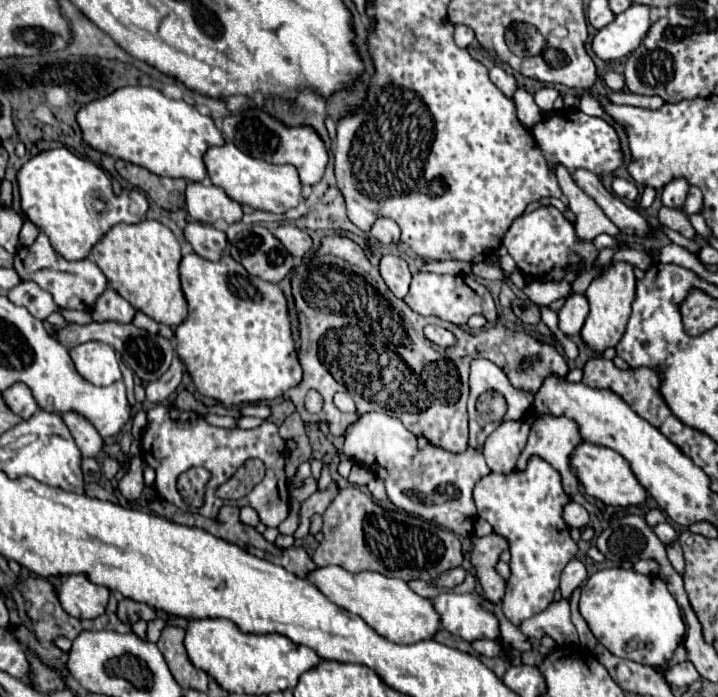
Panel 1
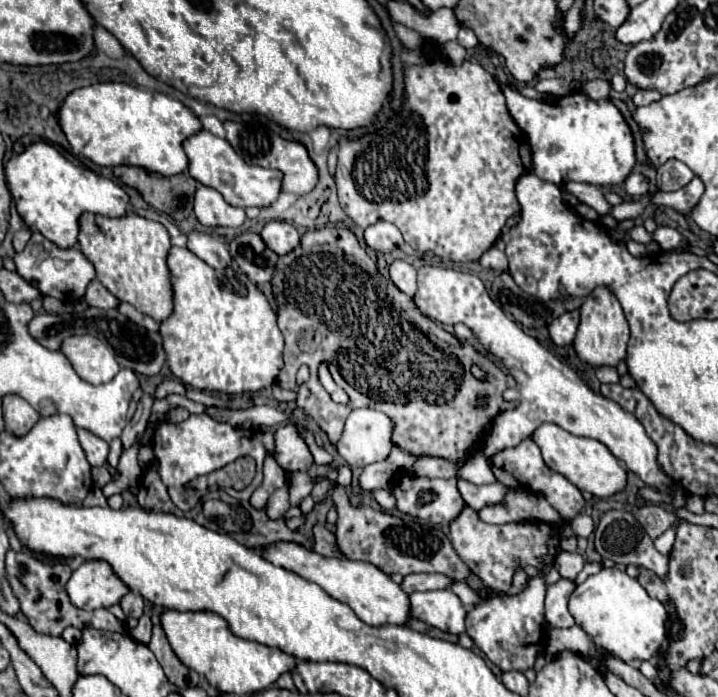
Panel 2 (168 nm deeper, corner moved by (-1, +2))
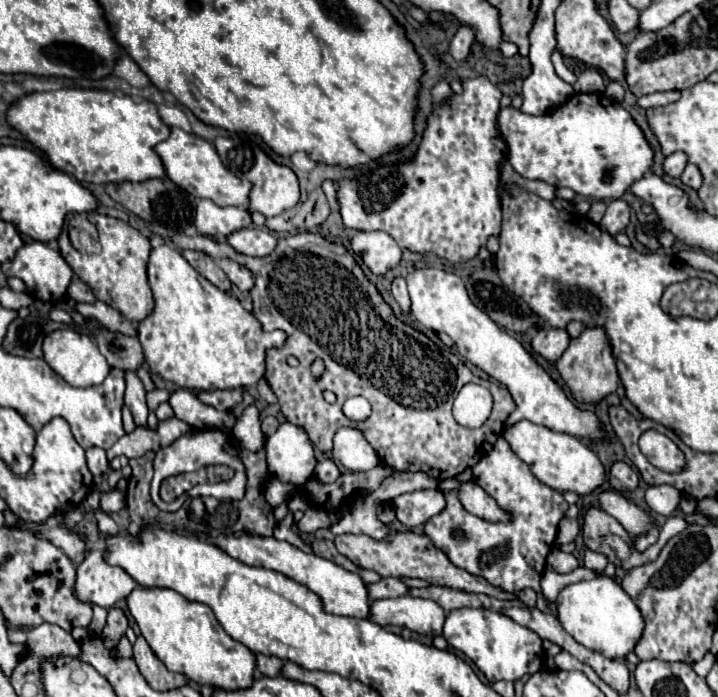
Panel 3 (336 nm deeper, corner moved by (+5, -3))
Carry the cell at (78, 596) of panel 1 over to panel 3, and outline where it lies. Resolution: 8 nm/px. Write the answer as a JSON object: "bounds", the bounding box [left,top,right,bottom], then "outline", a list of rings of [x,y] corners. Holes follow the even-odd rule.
{"bounds":[76,550,136,608],"outline":[[[104,550],[88,552],[84,562],[78,566],[76,596],[80,596],[80,600],[88,600],[90,604],[112,608],[134,588],[136,580],[132,580],[126,570],[110,566],[104,560]]]}

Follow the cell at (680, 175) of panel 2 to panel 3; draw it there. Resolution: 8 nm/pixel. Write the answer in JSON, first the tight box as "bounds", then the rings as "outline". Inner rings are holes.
{"bounds":[664,152,688,178],"outline":[[[672,152],[664,160],[664,172],[672,178],[678,178],[682,174],[682,170],[686,168],[686,164],[688,164],[688,156],[684,152]]]}

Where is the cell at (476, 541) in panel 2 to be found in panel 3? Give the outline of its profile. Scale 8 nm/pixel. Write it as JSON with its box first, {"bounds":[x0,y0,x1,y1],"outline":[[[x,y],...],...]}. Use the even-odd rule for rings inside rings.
{"bounds":[424,436,568,592],"outline":[[[502,436],[496,440],[494,448],[472,468],[472,472],[474,482],[484,488],[502,510],[510,514],[510,520],[486,522],[466,512],[454,492],[442,490],[446,508],[424,524],[424,534],[438,550],[448,556],[454,566],[474,576],[484,576],[490,584],[496,584],[508,592],[520,592],[524,588],[540,592],[540,576],[544,572],[546,556],[556,540],[558,522],[568,508],[566,500],[558,490],[542,484],[510,450],[510,444]]]}

